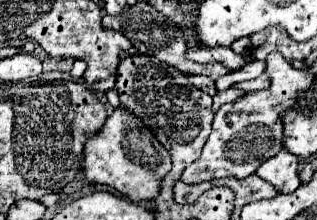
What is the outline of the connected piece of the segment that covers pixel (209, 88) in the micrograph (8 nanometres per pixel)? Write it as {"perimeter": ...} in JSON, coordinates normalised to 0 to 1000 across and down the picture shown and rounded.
{"perimeter":[[[584,332],[584,350],[596,350],[596,368],[603,368],[621,405],[634,405],[634,414],[647,414],[647,423],[659,423],[659,432],[678,432],[678,423],[685,423],[672,359],[634,350],[634,341],[603,341],[603,332]]]}

